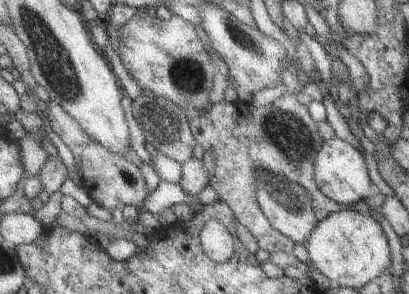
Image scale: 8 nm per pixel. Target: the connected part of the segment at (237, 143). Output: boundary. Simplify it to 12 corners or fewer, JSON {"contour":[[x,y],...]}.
{"contour":[[291,92],[222,100],[189,121],[215,157],[208,184],[263,250],[292,254],[257,204],[257,171],[345,206],[313,178],[324,138]]}

